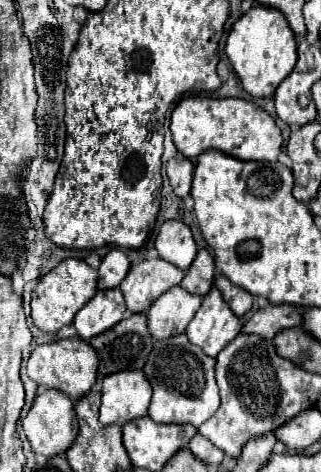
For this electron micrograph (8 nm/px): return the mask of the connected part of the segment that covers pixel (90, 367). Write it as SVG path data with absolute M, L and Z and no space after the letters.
M78 335L38 345L28 359L28 375L34 383L54 387L66 393L70 399L78 399L80 395L86 395L92 389L92 385L96 383L96 371L98 371L98 355L94 347L90 347L90 343L80 339Z

